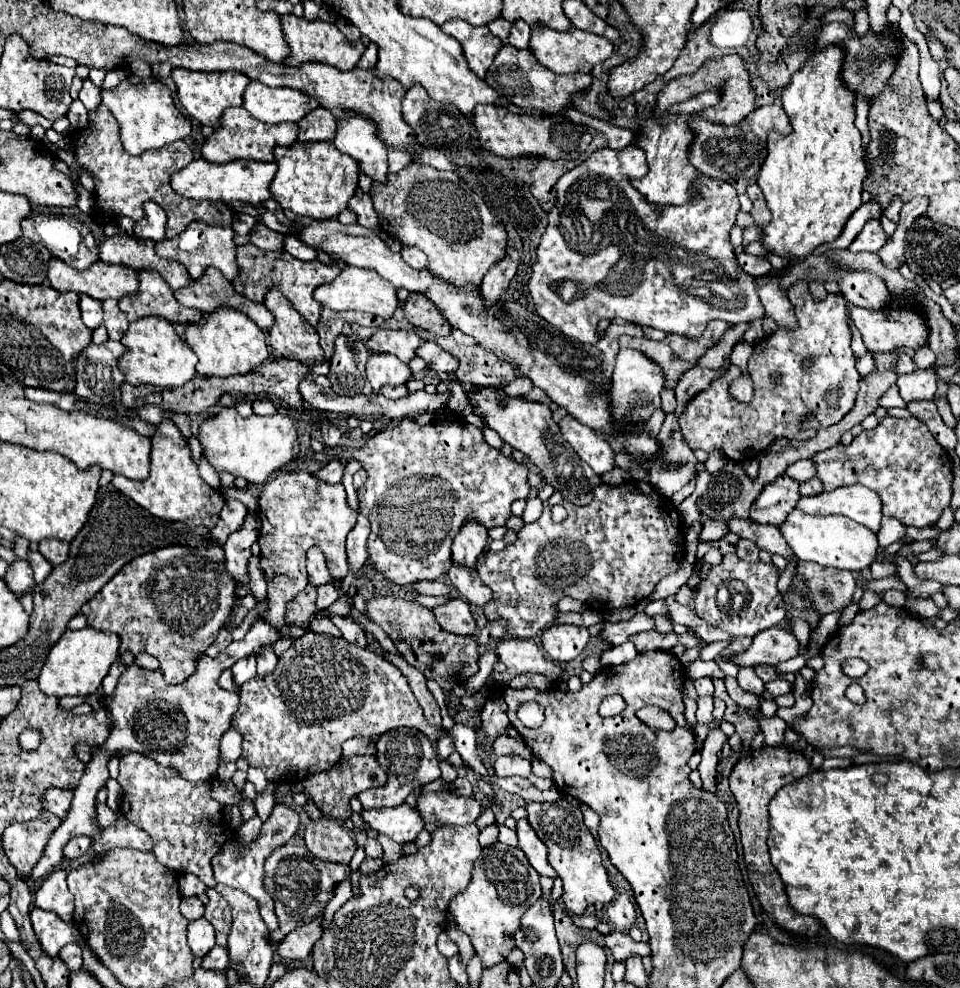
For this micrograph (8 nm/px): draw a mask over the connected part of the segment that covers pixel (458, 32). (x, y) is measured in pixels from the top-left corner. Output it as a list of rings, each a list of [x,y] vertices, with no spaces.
[[[461,19],[447,21],[441,29],[463,45],[471,71],[477,77],[485,79],[489,65],[493,63],[497,51],[503,47],[503,41],[499,37],[495,37],[493,33],[489,33],[487,27],[475,27]]]

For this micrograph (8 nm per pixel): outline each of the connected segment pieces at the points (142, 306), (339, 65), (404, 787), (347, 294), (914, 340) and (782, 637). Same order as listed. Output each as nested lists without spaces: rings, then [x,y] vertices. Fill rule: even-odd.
[[[141,271],[139,273],[141,289],[133,297],[123,297],[119,301],[119,309],[127,315],[129,321],[139,317],[157,315],[171,323],[197,323],[201,319],[201,311],[183,307],[173,297],[173,291],[157,271]]]
[[[287,13],[287,15],[281,17],[281,27],[283,27],[285,41],[291,47],[291,55],[283,61],[285,65],[301,65],[301,63],[307,63],[307,61],[315,61],[315,63],[333,65],[339,71],[351,71],[365,51],[363,41],[349,41],[335,27],[335,23],[323,23],[319,19],[307,21],[303,17],[297,17],[295,13]]]
[[[405,727],[401,729],[395,729],[395,731],[389,731],[389,733],[383,733],[377,741],[377,761],[381,763],[381,767],[387,771],[389,779],[383,787],[377,787],[377,789],[369,789],[369,791],[363,791],[357,795],[357,799],[361,801],[361,807],[363,809],[377,809],[377,807],[397,807],[397,805],[403,805],[407,795],[417,789],[417,787],[423,787],[435,779],[441,777],[441,771],[439,771],[439,761],[437,761],[437,755],[435,755],[435,749],[433,749],[433,743],[421,735],[421,733],[415,733],[415,731],[409,731]]]
[[[345,267],[331,283],[325,283],[321,287],[315,289],[313,297],[329,309],[335,311],[363,311],[363,313],[371,313],[371,315],[379,315],[383,319],[393,317],[393,311],[397,309],[399,301],[395,295],[395,287],[389,285],[389,281],[385,281],[383,277],[379,277],[377,273],[373,273],[373,269],[357,269],[357,267]]]
[[[893,295],[889,305],[877,313],[861,307],[849,307],[849,317],[853,319],[855,327],[859,329],[863,343],[873,353],[893,353],[897,349],[911,349],[917,351],[919,347],[927,345],[929,331],[925,329],[925,319],[921,313],[921,303],[909,295]]]
[[[775,625],[773,629],[765,629],[765,633],[757,633],[757,637],[753,637],[751,647],[745,653],[735,655],[731,661],[741,667],[777,665],[789,661],[795,655],[799,655],[797,637],[791,629]]]

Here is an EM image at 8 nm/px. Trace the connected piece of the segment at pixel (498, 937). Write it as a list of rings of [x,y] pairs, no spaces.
[[[497,841],[481,851],[469,887],[449,903],[449,913],[455,917],[459,929],[469,935],[481,957],[483,969],[487,969],[505,961],[505,957],[515,949],[515,929],[525,909],[529,909],[539,897],[539,875],[529,865],[525,853],[519,847],[509,847]]]

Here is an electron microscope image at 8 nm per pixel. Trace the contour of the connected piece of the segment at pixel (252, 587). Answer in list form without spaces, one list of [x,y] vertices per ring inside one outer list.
[[[259,557],[249,559],[249,593],[255,597],[257,603],[267,599],[267,583],[259,567]]]

